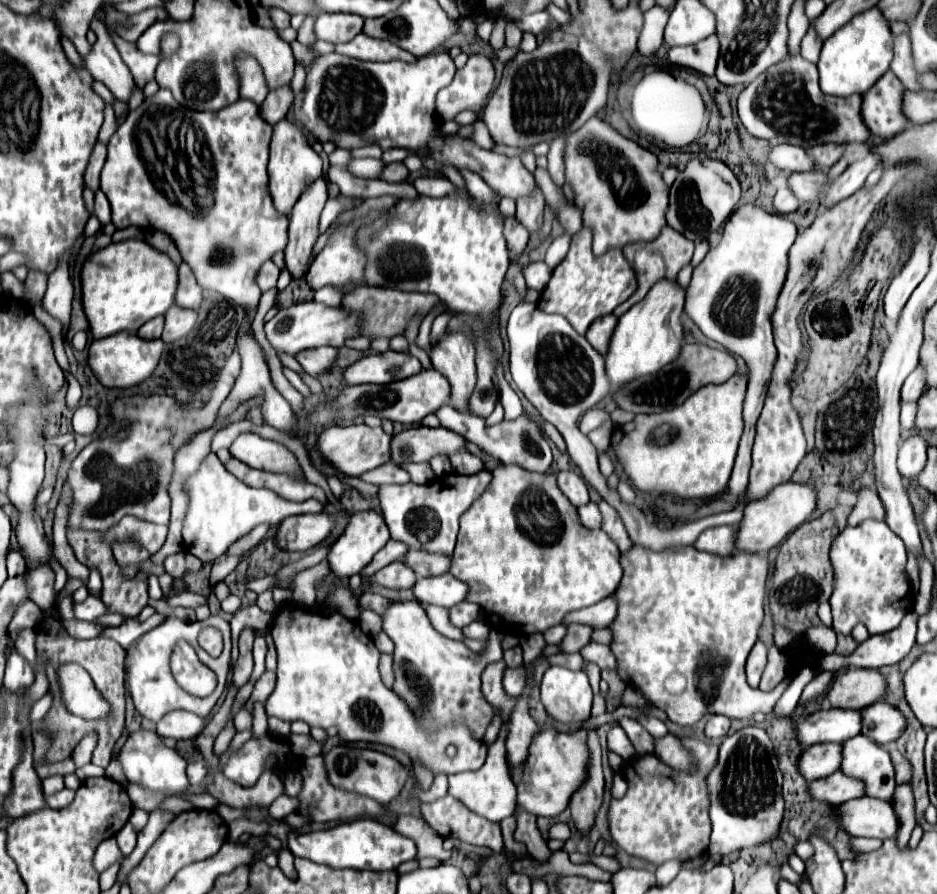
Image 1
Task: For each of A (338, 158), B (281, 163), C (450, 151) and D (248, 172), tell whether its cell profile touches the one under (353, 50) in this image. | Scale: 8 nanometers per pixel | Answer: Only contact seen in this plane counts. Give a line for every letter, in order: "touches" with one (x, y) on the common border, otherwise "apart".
A: apart
B: apart
C: touches (375, 61)
D: apart

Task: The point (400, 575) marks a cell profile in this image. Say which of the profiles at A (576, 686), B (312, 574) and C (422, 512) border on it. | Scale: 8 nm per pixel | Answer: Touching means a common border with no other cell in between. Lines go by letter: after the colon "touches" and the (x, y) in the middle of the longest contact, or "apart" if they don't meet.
A: apart
B: apart
C: apart

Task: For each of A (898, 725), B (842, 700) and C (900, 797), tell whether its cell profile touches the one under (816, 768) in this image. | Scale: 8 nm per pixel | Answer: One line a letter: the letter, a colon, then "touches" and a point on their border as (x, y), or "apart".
A: apart
B: apart
C: apart

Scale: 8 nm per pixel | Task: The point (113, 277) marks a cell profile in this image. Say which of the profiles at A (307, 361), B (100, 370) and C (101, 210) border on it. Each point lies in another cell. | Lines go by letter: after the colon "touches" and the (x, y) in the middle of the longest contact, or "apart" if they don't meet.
A: apart
B: touches (116, 333)
C: apart

